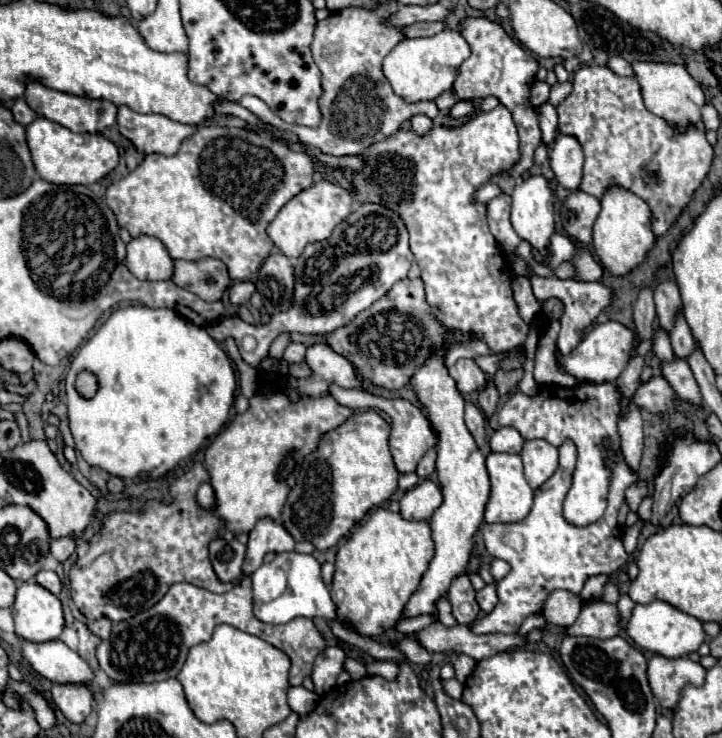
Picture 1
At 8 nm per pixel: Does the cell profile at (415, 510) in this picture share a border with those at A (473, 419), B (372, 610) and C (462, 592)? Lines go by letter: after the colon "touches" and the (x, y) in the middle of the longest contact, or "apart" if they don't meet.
A: apart
B: touches (412, 519)
C: apart

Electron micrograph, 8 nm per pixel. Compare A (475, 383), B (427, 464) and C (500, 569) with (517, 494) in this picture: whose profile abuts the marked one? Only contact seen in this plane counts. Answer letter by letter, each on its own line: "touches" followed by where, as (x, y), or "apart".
A: apart
B: apart
C: apart

